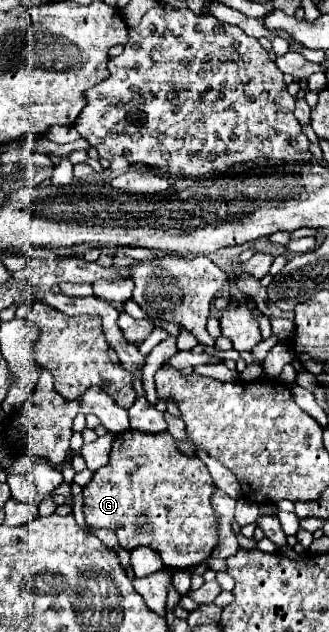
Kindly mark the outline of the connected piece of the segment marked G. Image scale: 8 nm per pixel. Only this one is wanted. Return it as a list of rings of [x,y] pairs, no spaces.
[[[126,430],[116,434],[110,460],[84,486],[84,516],[92,528],[106,528],[118,536],[124,550],[148,546],[160,554],[164,566],[188,570],[210,558],[218,542],[218,524],[210,506],[214,482],[206,464],[178,452],[172,436]]]

